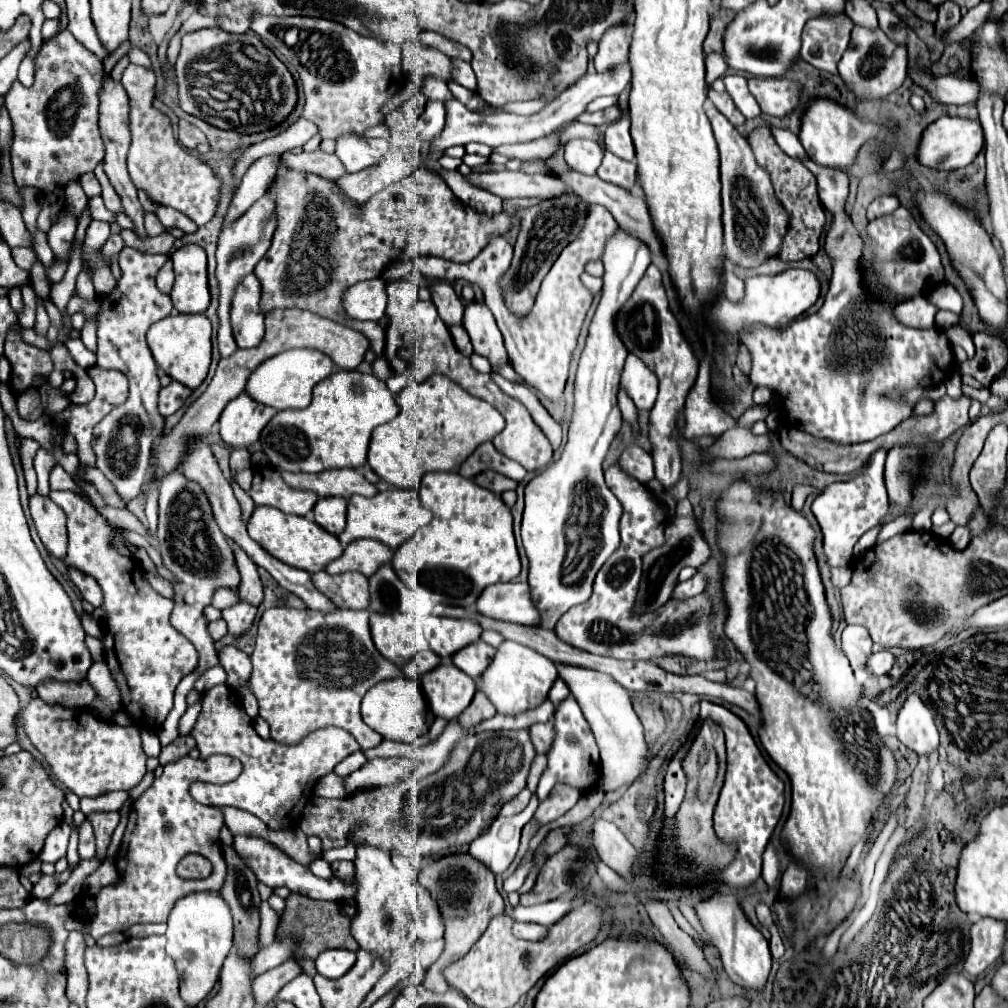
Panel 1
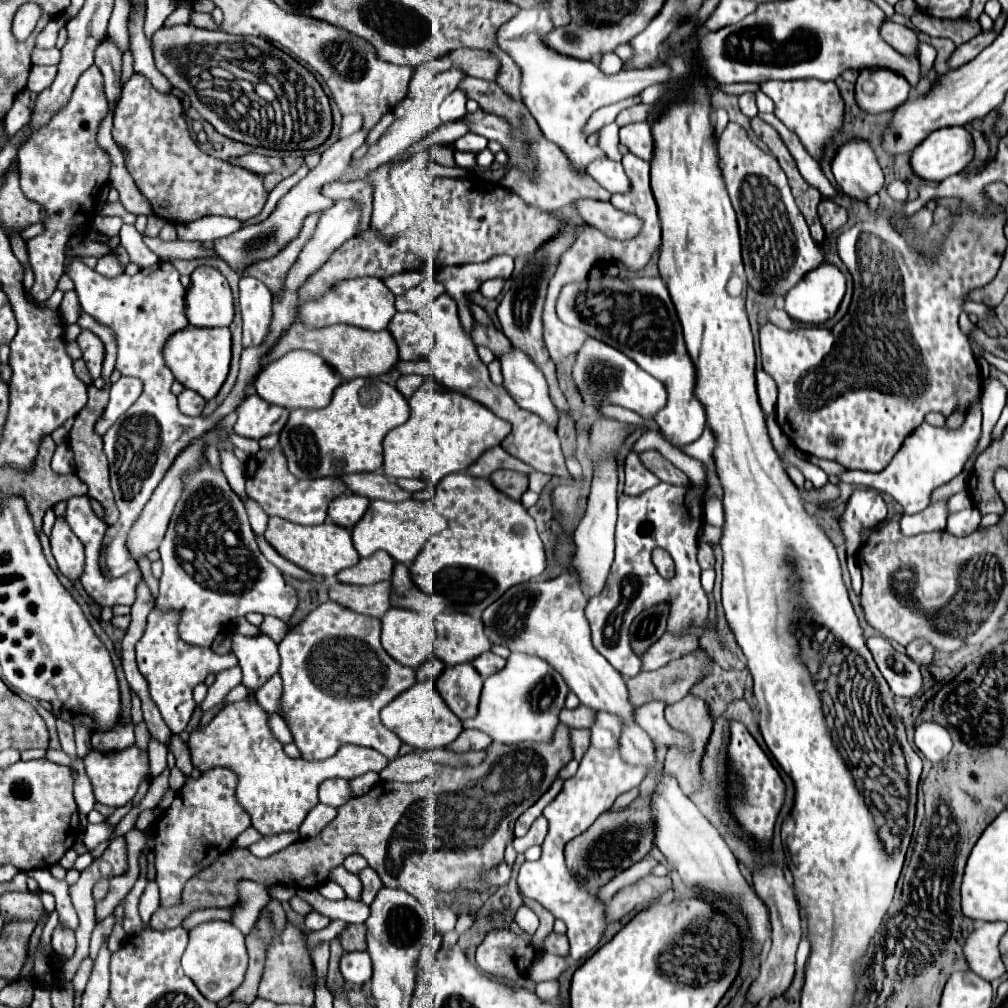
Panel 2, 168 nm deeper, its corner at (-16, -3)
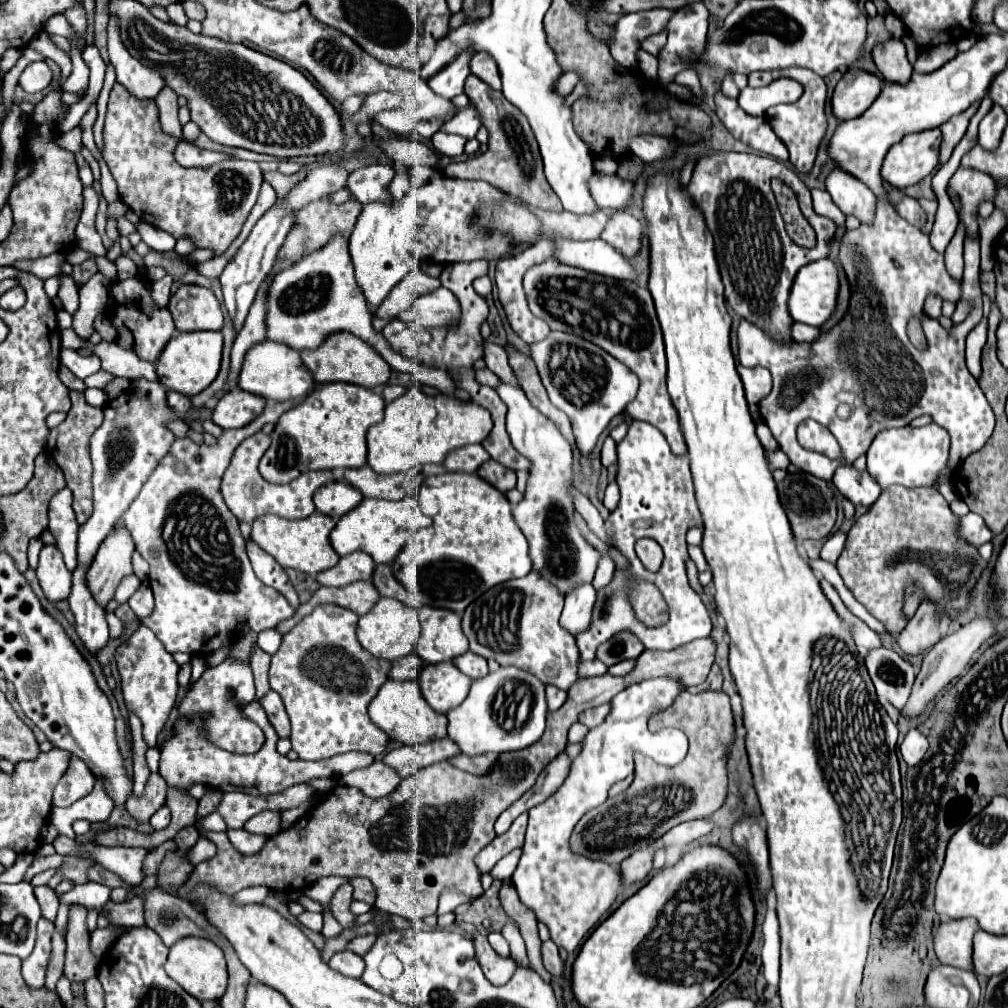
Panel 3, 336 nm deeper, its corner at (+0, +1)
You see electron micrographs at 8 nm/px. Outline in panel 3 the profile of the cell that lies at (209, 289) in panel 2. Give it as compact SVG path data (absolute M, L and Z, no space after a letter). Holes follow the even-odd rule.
M184 285L170 299L168 311L172 313L178 331L220 331L224 317L218 299L212 291L198 285ZM178 301L186 301L188 309L180 313Z

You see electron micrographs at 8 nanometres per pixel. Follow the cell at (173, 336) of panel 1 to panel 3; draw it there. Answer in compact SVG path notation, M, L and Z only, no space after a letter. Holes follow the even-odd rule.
M176 333L164 347L156 373L160 383L176 393L194 397L204 391L218 375L222 361L222 333Z

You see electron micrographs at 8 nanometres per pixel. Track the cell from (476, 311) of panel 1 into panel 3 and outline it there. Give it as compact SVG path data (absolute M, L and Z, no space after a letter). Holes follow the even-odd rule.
M502 383L496 391L508 407L506 427L512 445L530 461L524 499L512 511L516 525L528 539L532 569L538 571L566 597L570 591L592 581L600 563L600 551L584 539L574 521L576 505L572 497L572 447L568 445L568 441L564 441L564 437L560 437L556 425L552 425L552 421L548 421L528 401L528 397L524 397L524 391L520 387L510 387Z

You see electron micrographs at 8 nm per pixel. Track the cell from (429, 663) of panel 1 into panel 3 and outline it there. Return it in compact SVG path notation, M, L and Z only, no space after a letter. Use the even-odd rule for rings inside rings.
M412 651L410 655L392 661L390 679L398 679L398 681L400 679L418 679L422 665L424 665L422 663L422 657L416 651Z

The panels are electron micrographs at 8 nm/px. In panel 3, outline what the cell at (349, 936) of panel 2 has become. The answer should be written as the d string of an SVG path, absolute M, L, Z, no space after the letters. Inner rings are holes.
M364 935L364 937L356 937L356 939L352 939L352 941L348 943L348 949L350 949L352 953L356 953L356 955L364 957L364 955L370 951L370 947L374 945L374 941L376 941L376 935Z

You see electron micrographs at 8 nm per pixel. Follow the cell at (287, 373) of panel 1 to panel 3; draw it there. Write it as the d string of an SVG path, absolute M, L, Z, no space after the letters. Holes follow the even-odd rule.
M260 341L256 343L244 357L240 375L238 375L238 385L244 391L250 391L254 395L260 395L264 399L272 399L272 401L296 401L306 397L312 387L312 375L308 373L308 369L304 367L300 353L288 345L276 343L276 341Z

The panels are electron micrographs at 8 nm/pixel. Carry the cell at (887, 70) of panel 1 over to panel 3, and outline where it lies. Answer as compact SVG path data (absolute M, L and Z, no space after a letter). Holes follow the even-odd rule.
M850 69L836 85L832 95L832 113L838 121L860 117L880 95L882 79L862 71Z

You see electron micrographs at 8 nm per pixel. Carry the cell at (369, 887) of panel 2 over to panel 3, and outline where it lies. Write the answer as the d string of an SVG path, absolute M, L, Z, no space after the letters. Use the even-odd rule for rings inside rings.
M352 877L350 883L352 883L352 887L354 887L354 897L356 897L358 901L366 901L368 905L374 905L374 901L376 901L376 889L374 889L374 885L372 885L368 879Z

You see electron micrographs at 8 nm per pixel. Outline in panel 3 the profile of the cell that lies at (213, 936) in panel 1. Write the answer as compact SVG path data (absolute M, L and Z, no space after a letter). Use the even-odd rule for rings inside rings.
M184 937L184 941L178 941L172 945L168 961L166 961L166 973L192 997L198 1001L210 999L218 1001L222 999L226 987L228 987L228 973L226 973L226 961L224 953L218 945L212 945L212 941L202 941L198 937Z

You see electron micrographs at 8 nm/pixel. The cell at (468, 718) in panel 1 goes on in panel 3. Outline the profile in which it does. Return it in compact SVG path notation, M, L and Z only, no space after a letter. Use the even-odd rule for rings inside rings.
M444 737L440 741L430 741L424 745L402 745L398 749L392 749L390 753L386 753L386 757L382 761L386 765L394 767L402 777L410 777L410 775L418 773L420 769L434 765L438 761L450 759L458 753L460 751L456 749L456 745L452 745L452 739Z

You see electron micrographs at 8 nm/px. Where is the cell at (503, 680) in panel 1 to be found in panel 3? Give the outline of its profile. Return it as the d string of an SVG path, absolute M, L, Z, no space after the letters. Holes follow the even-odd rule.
M500 667L496 673L488 673L488 677L482 677L480 681L472 681L472 689L468 693L468 699L464 703L460 703L456 709L452 709L448 715L448 737L460 747L460 753L468 755L468 757L476 757L488 751L494 753L504 753L504 751L520 751L526 749L528 745L536 743L546 727L546 697L544 697L544 683L536 677L532 677L530 673L516 669L516 667ZM504 681L518 681L530 687L532 691L532 707L530 707L530 715L524 721L522 727L514 729L514 731L506 731L502 729L502 725L492 719L492 703L494 697L498 693L498 689L504 685Z

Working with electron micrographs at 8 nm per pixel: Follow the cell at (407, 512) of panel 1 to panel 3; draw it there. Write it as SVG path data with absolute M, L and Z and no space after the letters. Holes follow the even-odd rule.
M404 497L400 501L388 501L388 499L362 499L362 503L346 513L336 527L330 533L330 543L334 551L344 557L352 551L364 551L368 553L374 563L390 565L394 557L404 547L406 539L414 535L418 529L432 525L432 519L422 513L418 507L418 501L414 497Z

